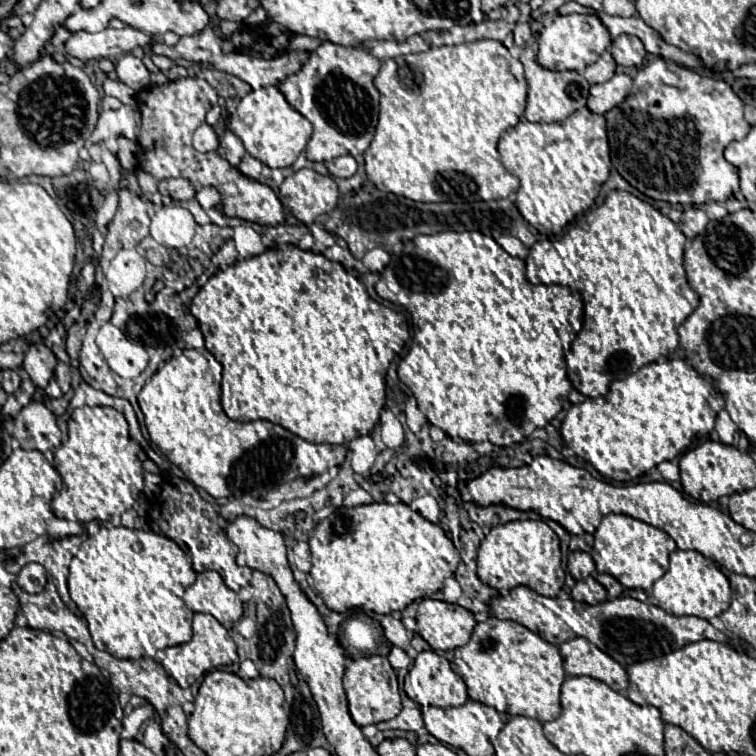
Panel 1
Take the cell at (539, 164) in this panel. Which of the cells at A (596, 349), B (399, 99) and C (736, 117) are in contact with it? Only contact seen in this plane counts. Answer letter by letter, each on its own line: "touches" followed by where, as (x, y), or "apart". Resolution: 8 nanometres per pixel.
A: touches (556, 236)
B: touches (501, 161)
C: touches (608, 141)

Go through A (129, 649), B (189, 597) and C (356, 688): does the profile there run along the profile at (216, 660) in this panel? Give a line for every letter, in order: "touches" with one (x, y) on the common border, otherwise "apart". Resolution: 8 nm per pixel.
A: touches (184, 642)
B: touches (214, 617)
C: apart

